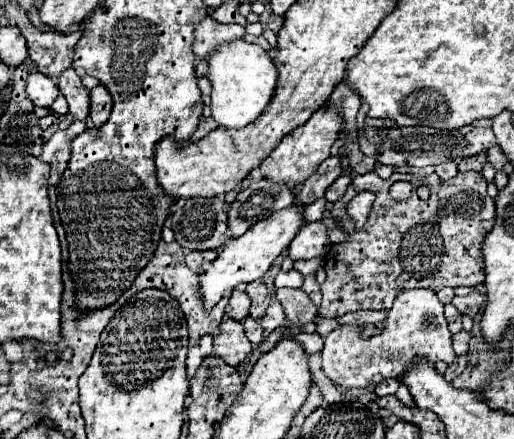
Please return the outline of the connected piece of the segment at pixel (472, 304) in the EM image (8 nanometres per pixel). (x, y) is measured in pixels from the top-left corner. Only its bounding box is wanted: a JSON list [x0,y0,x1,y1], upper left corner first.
[452,289,484,317]

